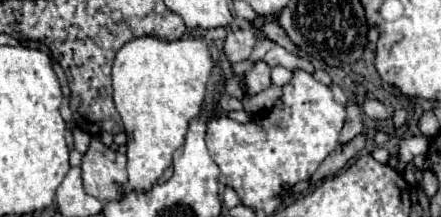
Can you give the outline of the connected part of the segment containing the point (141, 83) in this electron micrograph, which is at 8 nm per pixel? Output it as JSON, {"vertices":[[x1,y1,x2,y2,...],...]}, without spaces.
{"vertices":[[143,35,125,43,113,61,113,97,127,133,129,191,147,191,161,177,181,143,189,121,201,113,211,75,211,51,203,37,161,41]]}

